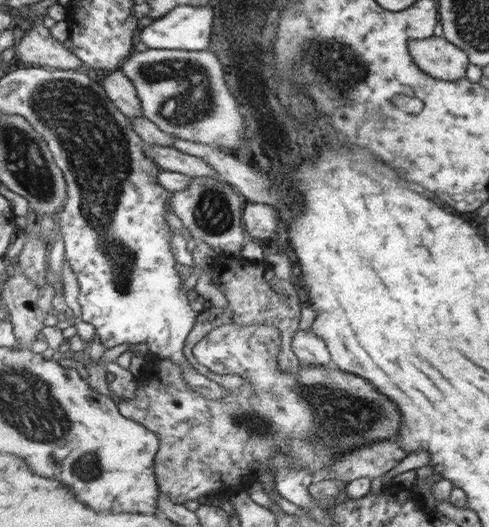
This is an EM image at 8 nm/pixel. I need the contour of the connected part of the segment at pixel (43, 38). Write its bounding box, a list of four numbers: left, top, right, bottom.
[16,23,84,70]

